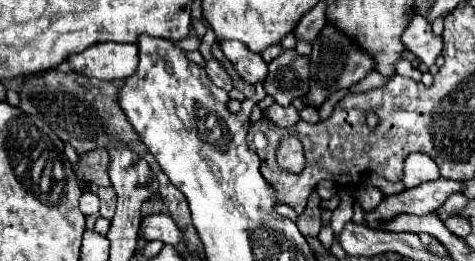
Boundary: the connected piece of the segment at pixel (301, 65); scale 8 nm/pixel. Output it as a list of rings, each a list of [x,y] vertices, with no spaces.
[[[295,50],[281,52],[281,56],[269,64],[263,86],[275,104],[289,106],[293,98],[301,98],[309,90],[309,60]]]

